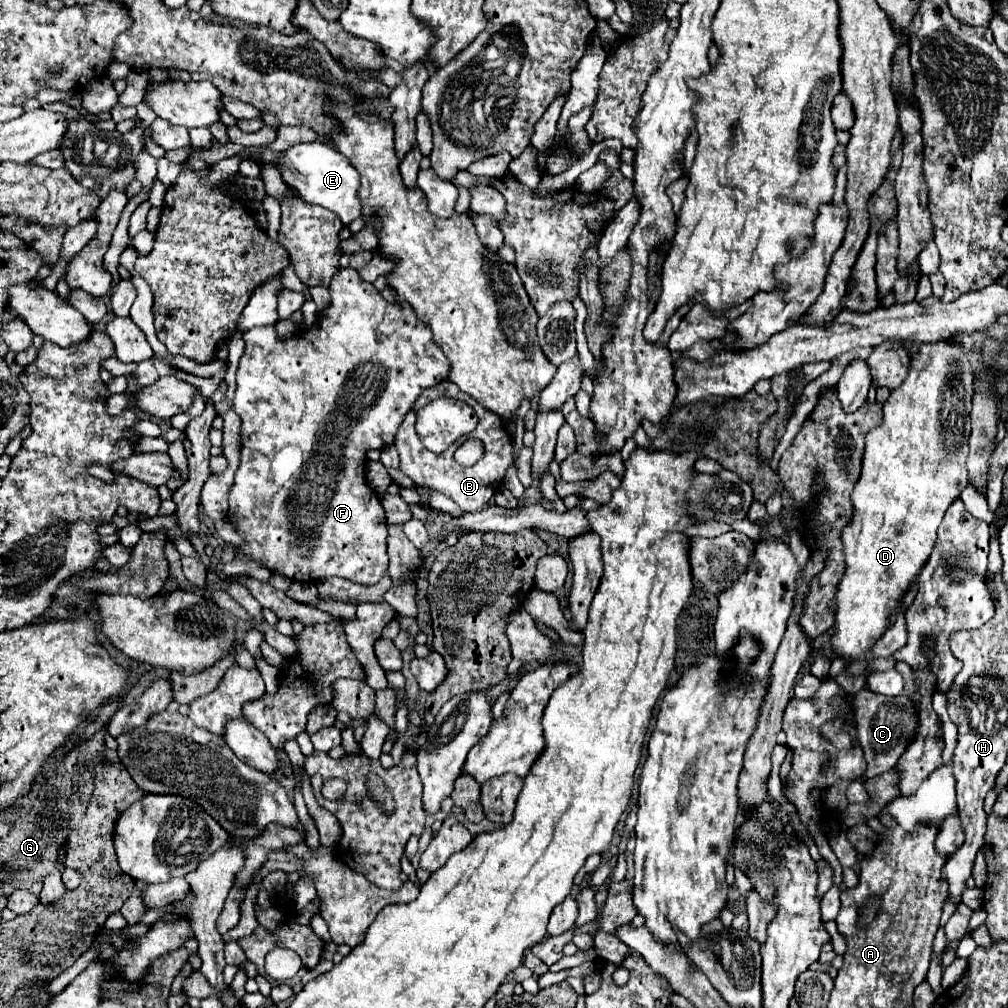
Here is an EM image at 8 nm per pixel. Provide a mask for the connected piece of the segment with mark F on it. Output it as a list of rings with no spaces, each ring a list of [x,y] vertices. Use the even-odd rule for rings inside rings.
[[[353,268],[339,270],[333,276],[333,282],[329,284],[331,294],[331,306],[325,308],[317,322],[307,330],[299,330],[295,336],[281,340],[275,332],[275,326],[257,326],[253,330],[243,332],[245,340],[245,352],[239,360],[237,368],[237,390],[235,390],[235,412],[241,418],[241,454],[239,454],[239,468],[235,472],[235,480],[229,492],[229,512],[227,520],[239,530],[239,534],[245,538],[245,546],[239,550],[253,556],[261,566],[269,568],[271,572],[283,574],[291,580],[299,582],[317,582],[321,578],[339,576],[347,578],[351,582],[371,586],[377,584],[383,574],[389,568],[387,558],[387,520],[381,506],[379,496],[369,488],[365,478],[365,452],[369,448],[385,448],[387,444],[393,444],[393,438],[409,410],[415,408],[415,400],[421,396],[423,390],[435,386],[441,380],[447,380],[449,376],[449,360],[445,358],[443,350],[433,342],[433,334],[429,326],[425,326],[421,320],[417,320],[411,306],[403,304],[389,304],[383,300],[383,296],[375,290],[373,284],[361,282],[357,272]]]

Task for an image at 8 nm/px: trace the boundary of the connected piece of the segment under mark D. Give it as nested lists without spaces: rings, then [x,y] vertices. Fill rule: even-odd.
[[[937,342],[937,346],[921,344],[911,356],[911,366],[905,382],[891,390],[883,404],[883,422],[865,436],[865,452],[861,460],[861,476],[851,494],[855,514],[845,526],[841,538],[845,546],[847,570],[837,586],[835,650],[845,658],[865,658],[871,646],[885,634],[899,600],[909,588],[913,576],[921,570],[937,540],[937,528],[945,510],[967,486],[967,438],[969,412],[973,396],[973,370],[963,352],[961,342]]]

